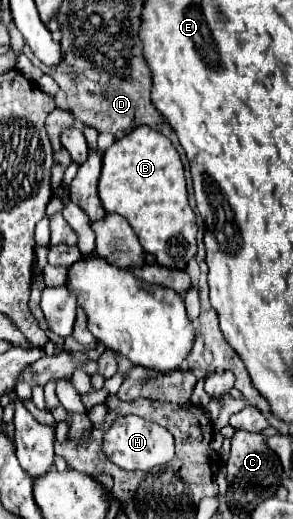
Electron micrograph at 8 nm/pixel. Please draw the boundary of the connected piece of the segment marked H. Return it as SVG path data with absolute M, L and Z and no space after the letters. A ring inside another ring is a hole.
M126 415L118 417L104 433L102 449L110 461L114 461L118 467L126 471L150 471L158 465L168 463L174 457L174 437L158 423L152 423L136 415Z

